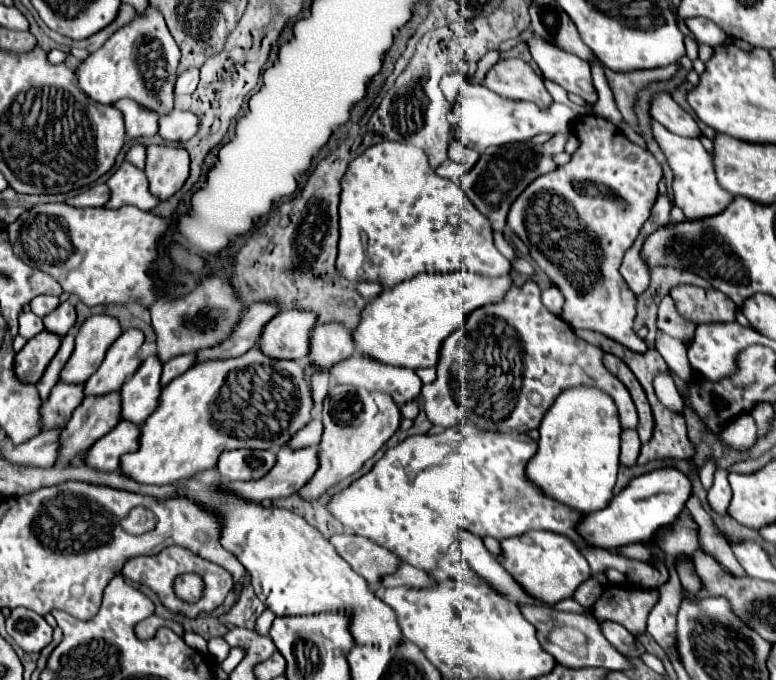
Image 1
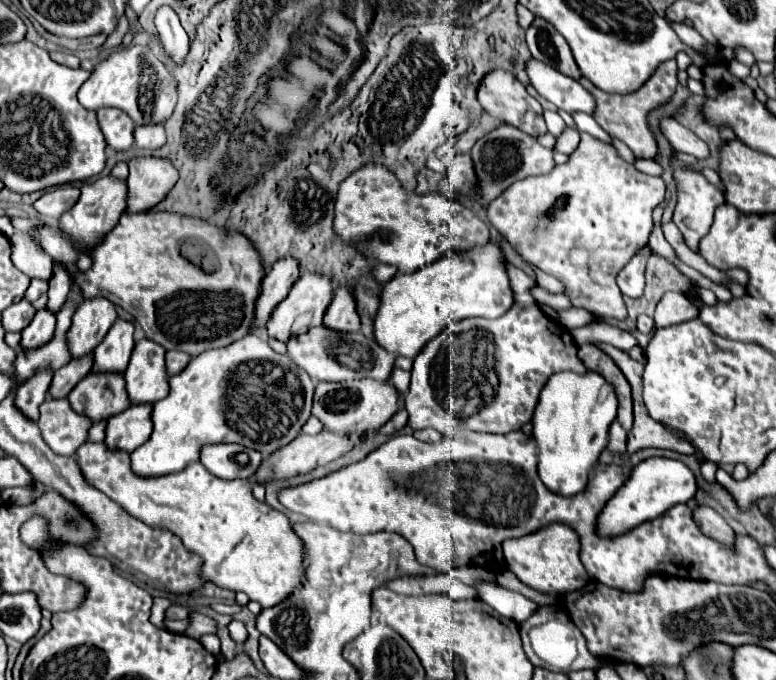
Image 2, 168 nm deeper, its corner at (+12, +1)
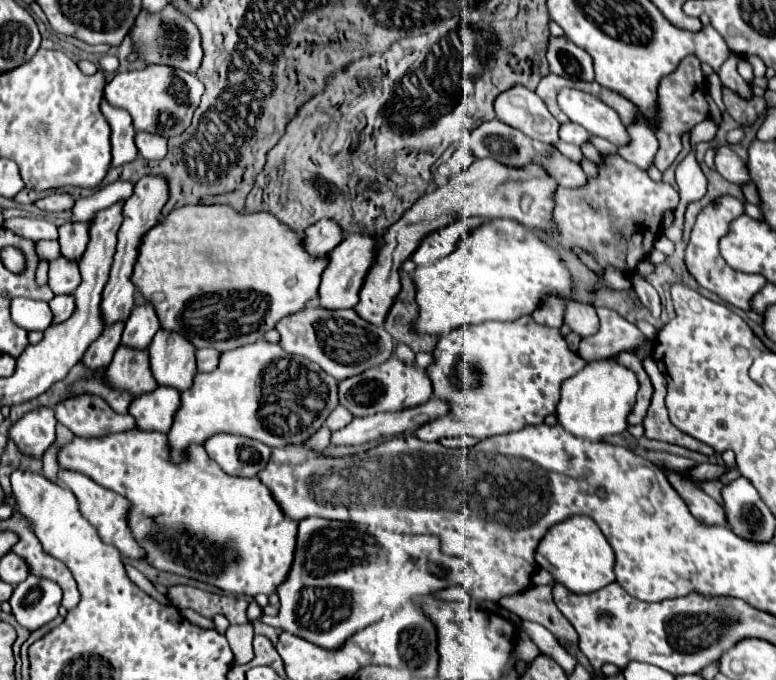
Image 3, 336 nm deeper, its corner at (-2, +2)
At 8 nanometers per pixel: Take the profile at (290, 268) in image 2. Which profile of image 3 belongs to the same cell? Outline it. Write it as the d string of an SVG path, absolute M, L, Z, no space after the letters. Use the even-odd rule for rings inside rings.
M327 221L315 223L315 227L307 229L303 237L303 245L309 251L309 255L317 255L317 257L327 255L339 243L341 243L339 229Z

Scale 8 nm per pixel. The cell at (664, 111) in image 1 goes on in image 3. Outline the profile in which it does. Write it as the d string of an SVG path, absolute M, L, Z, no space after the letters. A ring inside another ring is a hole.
M723 145L723 147L717 147L717 153L715 153L715 169L729 181L733 183L745 183L749 181L749 173L747 173L747 167L745 163L739 159L739 155L729 147L729 145Z

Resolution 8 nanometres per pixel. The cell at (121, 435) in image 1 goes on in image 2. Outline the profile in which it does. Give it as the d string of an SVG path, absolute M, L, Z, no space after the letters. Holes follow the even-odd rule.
M151 404L129 406L125 412L111 416L107 420L107 438L105 444L109 448L119 448L133 452L145 440L149 440L153 424L151 424Z

